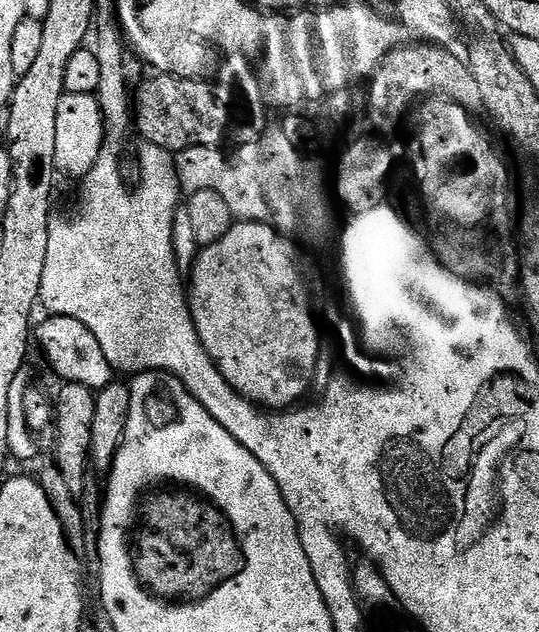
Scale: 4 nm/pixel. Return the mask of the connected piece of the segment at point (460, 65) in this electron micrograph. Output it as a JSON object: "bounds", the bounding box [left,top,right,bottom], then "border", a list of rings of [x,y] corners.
{"bounds":[366,44,483,134],"border":[[[417,44],[391,50],[380,61],[376,73],[370,79],[372,87],[368,90],[368,98],[366,94],[366,110],[368,106],[368,118],[372,121],[373,128],[384,134],[398,129],[404,114],[411,110],[413,113],[417,103],[433,96],[448,98],[466,107],[469,112],[483,111],[482,88],[478,85],[478,80],[474,80],[474,72],[461,55],[459,58],[452,52],[447,46],[435,44]]]}

